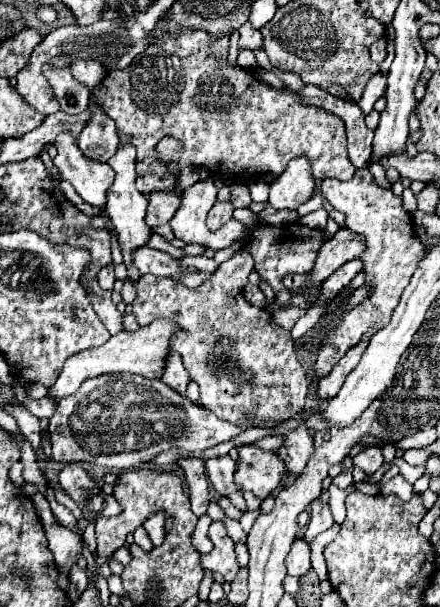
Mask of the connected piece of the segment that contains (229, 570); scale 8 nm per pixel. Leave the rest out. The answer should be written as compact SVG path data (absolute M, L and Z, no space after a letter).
M215 520L209 526L209 538L213 542L213 550L201 556L201 566L211 572L223 574L225 582L231 582L239 570L235 560L235 544L227 534L227 528L221 520Z

